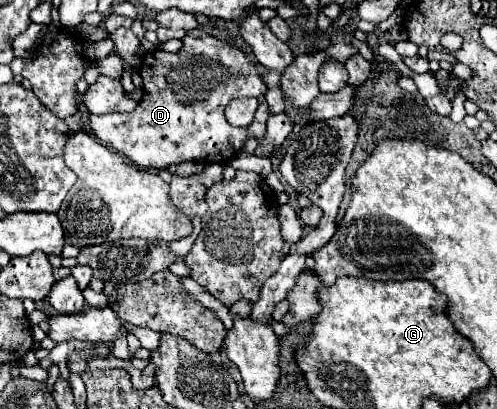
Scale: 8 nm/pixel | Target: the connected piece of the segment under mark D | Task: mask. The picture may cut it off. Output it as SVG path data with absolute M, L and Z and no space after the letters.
M186 35L182 39L180 53L166 53L166 51L148 51L142 57L142 83L144 83L144 97L136 105L132 113L106 113L106 115L90 115L90 127L100 143L112 147L114 151L122 153L130 163L138 167L156 167L162 169L172 163L228 163L238 151L244 149L250 137L256 137L262 143L266 135L266 121L270 115L262 115L262 123L250 123L248 127L234 127L224 117L224 107L236 97L256 97L258 93L266 91L256 65L250 57L234 47L226 45L210 35Z

